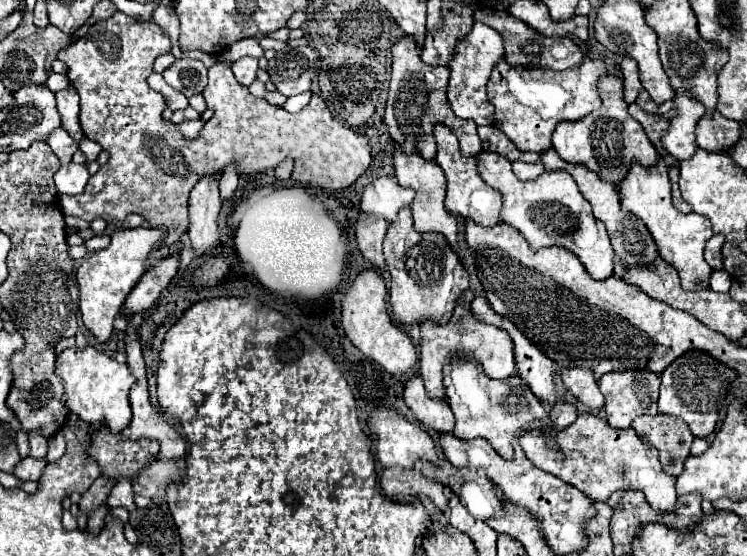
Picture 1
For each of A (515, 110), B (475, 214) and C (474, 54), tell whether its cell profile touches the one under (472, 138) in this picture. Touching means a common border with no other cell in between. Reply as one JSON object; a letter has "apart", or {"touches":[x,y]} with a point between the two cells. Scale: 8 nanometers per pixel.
{"A":"apart","B":{"touches":[454,136]},"C":{"touches":[449,102]}}

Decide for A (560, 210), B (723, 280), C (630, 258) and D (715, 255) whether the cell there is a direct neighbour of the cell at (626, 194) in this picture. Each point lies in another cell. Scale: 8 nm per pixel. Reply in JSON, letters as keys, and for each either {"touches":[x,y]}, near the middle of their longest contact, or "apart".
{"A":"apart","B":{"touches":[710,278]},"C":{"touches":[640,220]},"D":{"touches":[703,254]}}

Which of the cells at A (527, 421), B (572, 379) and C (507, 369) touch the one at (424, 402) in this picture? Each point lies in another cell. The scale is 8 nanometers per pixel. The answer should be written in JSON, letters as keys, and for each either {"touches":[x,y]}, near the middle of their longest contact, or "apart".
{"A":{"touches":[453,415]},"B":"apart","C":{"touches":[428,393]}}

